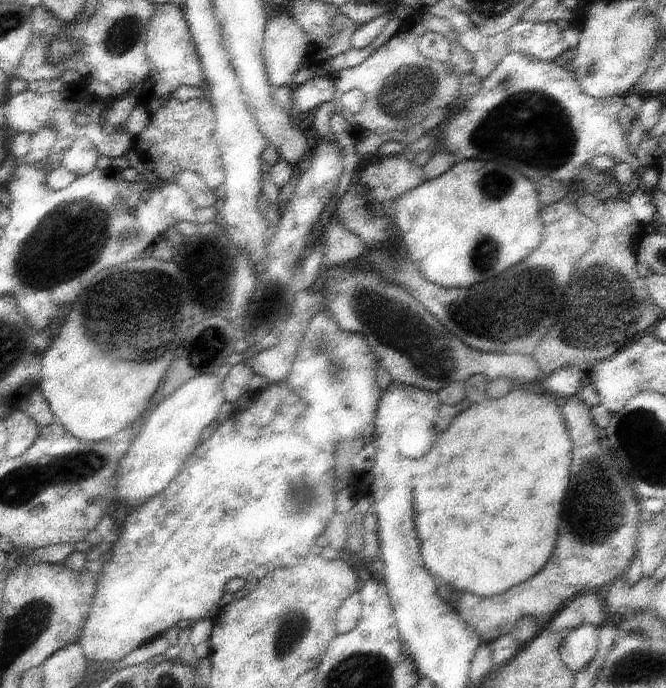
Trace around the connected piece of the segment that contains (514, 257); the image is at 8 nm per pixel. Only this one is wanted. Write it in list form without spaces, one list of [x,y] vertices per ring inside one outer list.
[[[459,158],[445,174],[425,180],[421,186],[405,192],[395,202],[395,218],[409,252],[409,262],[413,262],[429,282],[455,290],[471,288],[477,282],[495,278],[513,264],[517,266],[531,256],[539,248],[545,232],[541,208],[543,204],[537,186],[519,170],[497,162]]]

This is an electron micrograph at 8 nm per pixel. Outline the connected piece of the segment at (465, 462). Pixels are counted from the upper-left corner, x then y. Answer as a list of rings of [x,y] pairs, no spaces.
[[[515,386],[505,398],[485,398],[469,406],[443,434],[437,434],[431,450],[413,468],[415,528],[425,568],[453,586],[453,590],[471,592],[481,598],[499,596],[531,580],[555,552],[561,510],[569,492],[571,460],[573,442],[559,398],[523,392]]]

